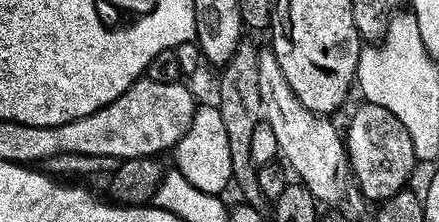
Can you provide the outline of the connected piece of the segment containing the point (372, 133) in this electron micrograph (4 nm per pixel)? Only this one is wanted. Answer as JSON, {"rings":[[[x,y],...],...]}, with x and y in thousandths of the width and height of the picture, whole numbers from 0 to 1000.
{"rings":[[[834,455],[820,459],[820,482],[800,518],[800,541],[786,572],[786,658],[790,730],[804,793],[806,838],[829,901],[870,905],[920,856],[945,770],[950,721],[941,689],[941,631],[923,563],[886,509],[868,473],[850,473]]]}

